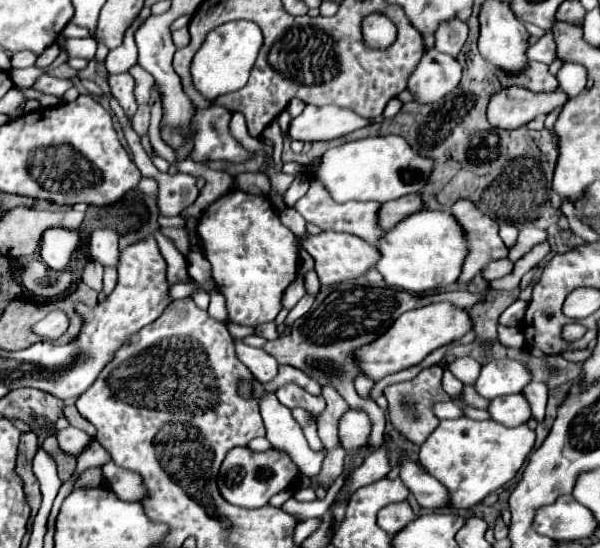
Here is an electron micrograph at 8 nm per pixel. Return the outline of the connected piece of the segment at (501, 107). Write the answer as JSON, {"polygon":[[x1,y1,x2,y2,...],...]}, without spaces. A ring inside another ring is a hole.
{"polygon":[[509,87,491,97,487,107,487,119,491,125,503,129,517,129,533,121,537,115,547,115,561,109,569,101,569,95,561,89,549,93,533,93,523,87]]}

